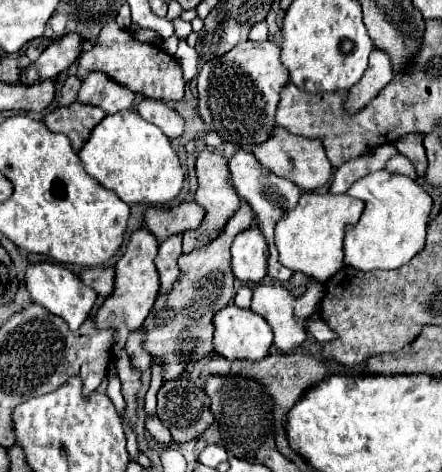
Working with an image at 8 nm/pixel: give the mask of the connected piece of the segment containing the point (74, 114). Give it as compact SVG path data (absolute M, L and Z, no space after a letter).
M72 103L68 107L56 107L54 111L44 115L44 125L54 133L64 133L74 151L80 151L80 147L88 141L90 131L106 117L106 113L100 107L84 105L84 103Z

